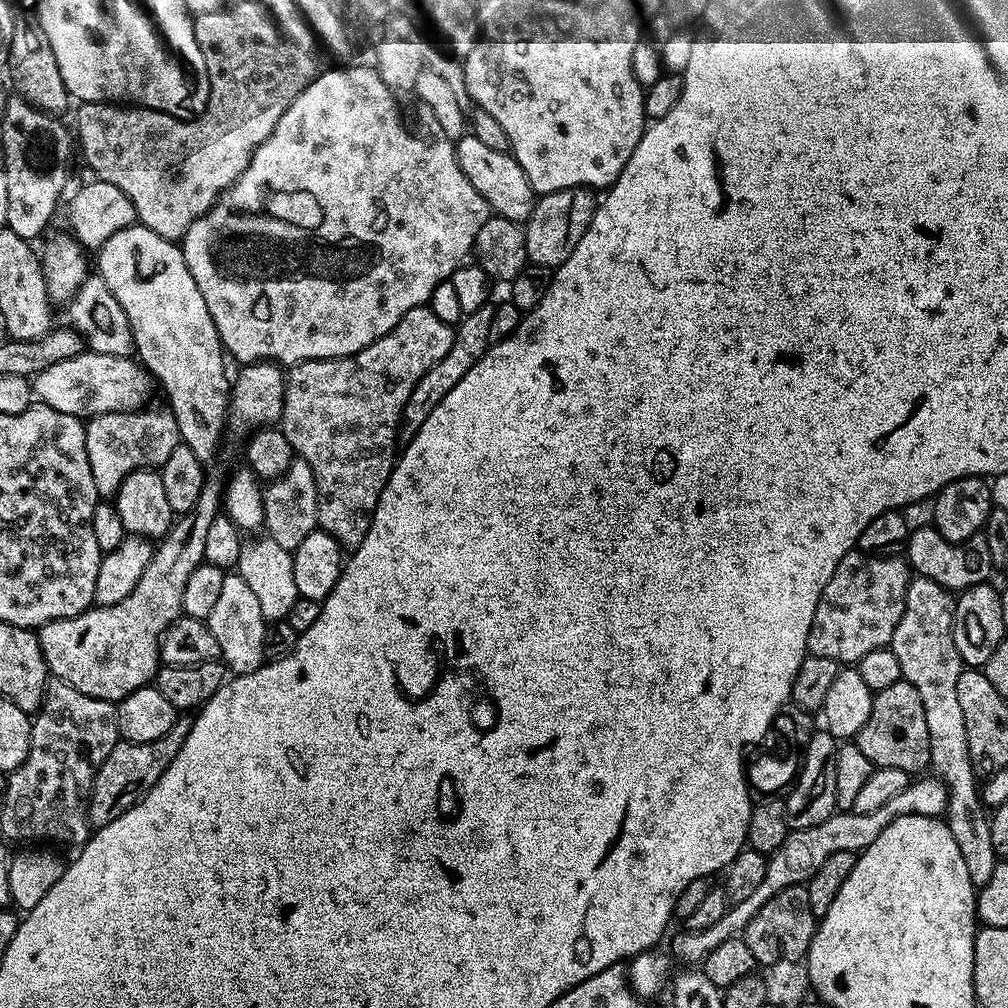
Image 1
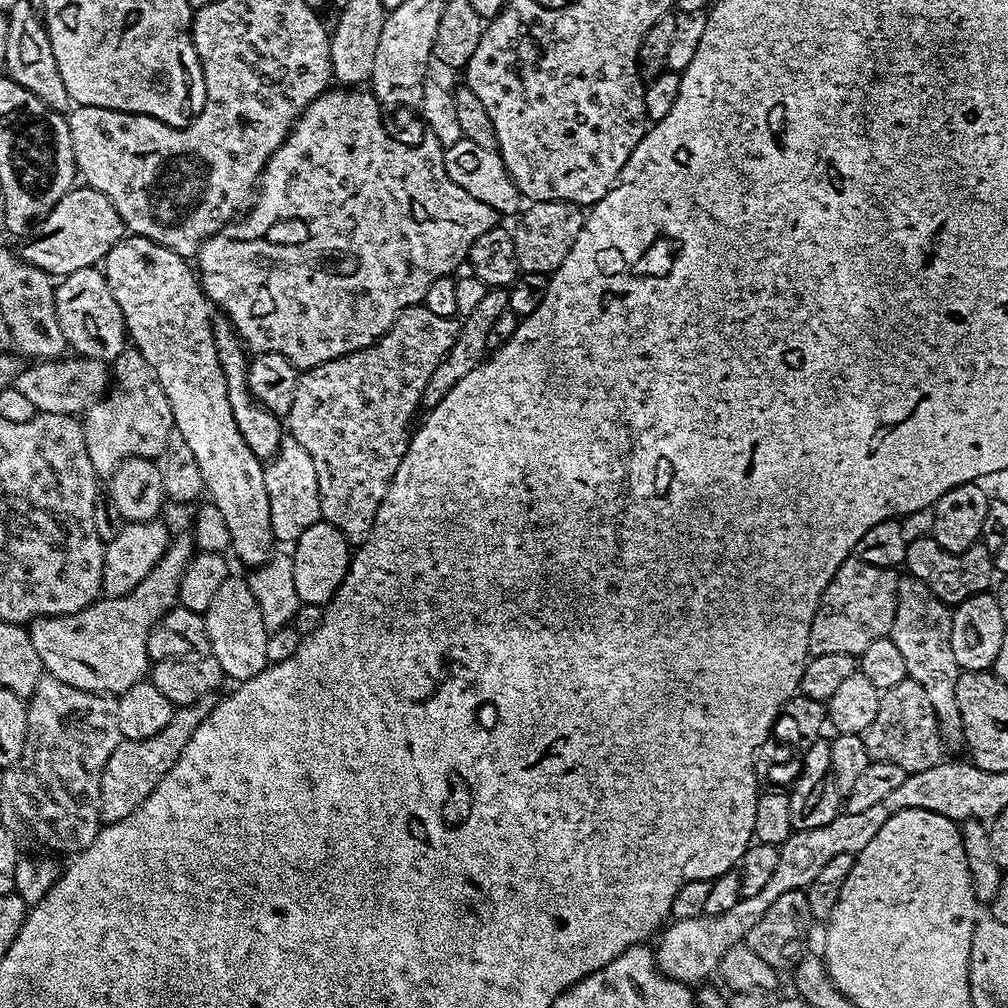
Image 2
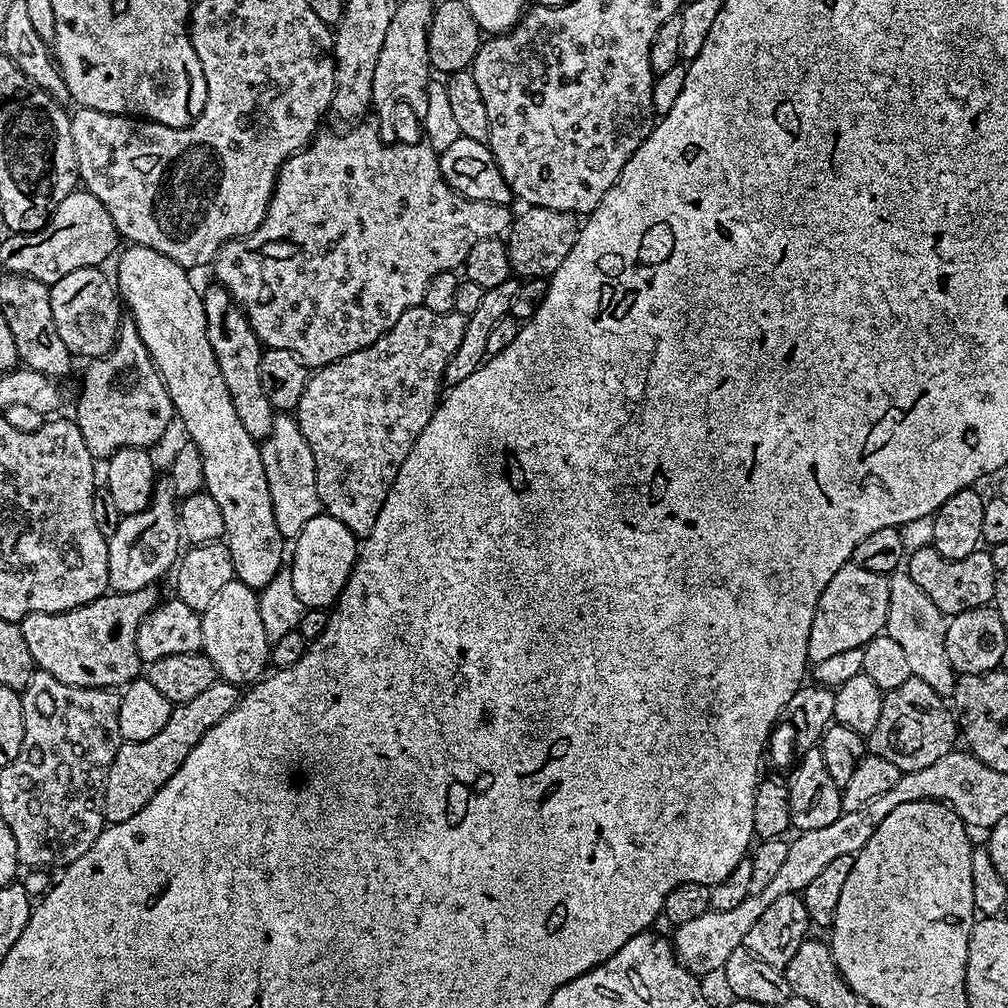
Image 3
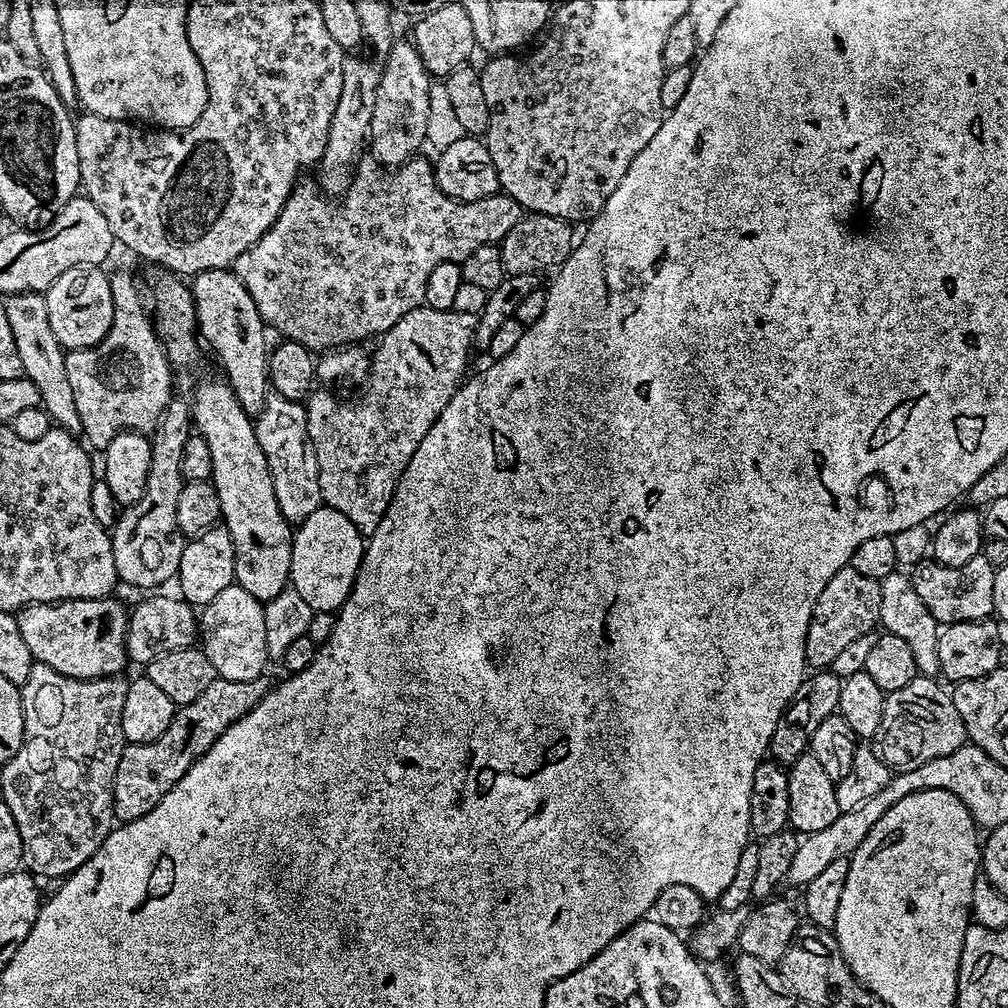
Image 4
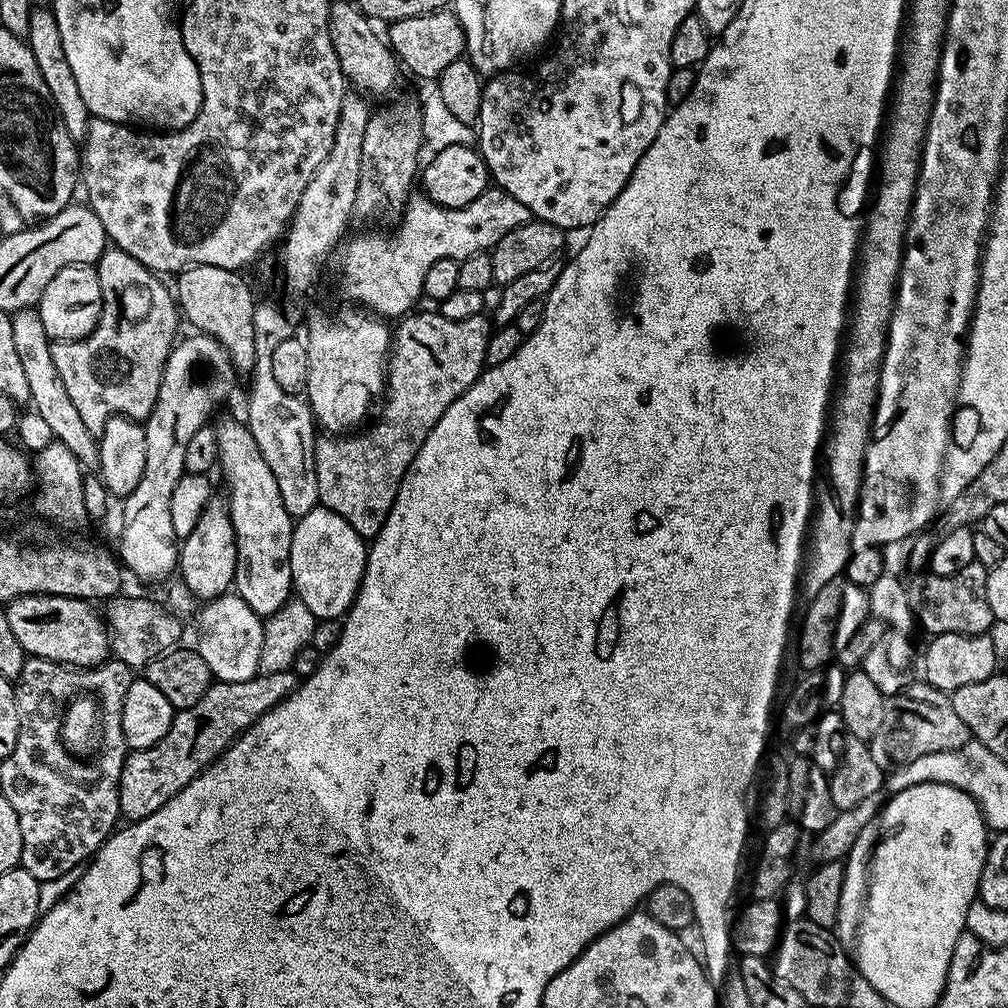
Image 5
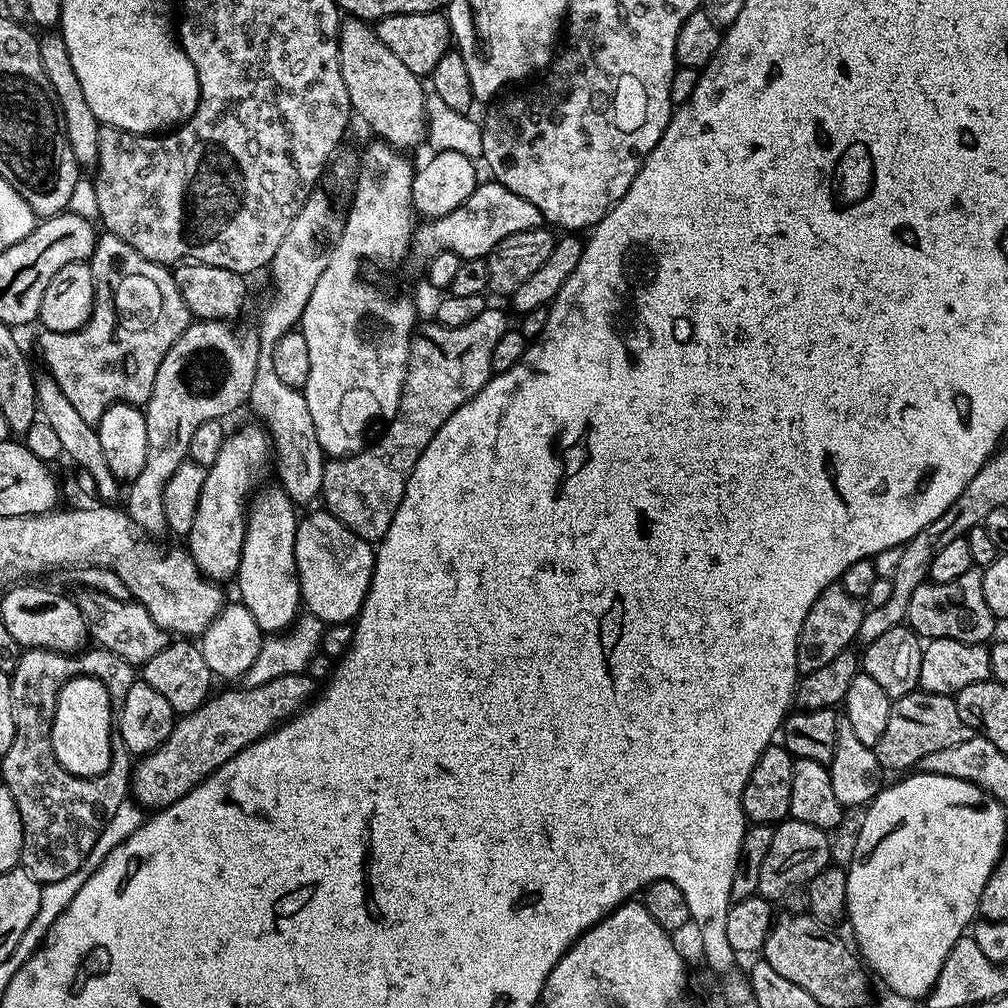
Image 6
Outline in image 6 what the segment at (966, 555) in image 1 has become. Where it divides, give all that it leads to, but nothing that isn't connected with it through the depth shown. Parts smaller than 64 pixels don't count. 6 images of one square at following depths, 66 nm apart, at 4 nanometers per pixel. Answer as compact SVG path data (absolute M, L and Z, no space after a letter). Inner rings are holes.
M973 566L962 574L962 578L954 578L954 582L928 580L918 586L910 598L907 627L925 641L950 638L967 644L987 645L993 639L992 631L998 620L990 606L986 606L986 597L982 595L983 577L984 569Z

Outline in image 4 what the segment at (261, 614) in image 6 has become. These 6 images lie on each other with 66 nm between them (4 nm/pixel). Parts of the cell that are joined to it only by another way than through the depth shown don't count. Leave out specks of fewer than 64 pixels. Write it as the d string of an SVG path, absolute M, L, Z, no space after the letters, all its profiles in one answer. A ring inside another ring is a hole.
M208 380L197 386L196 401L190 404L190 420L195 431L206 440L206 446L210 448L211 482L218 494L223 527L228 529L228 537L234 544L234 558L238 561L235 583L240 584L242 590L254 594L254 598L266 602L283 588L289 587L293 529L282 510L278 510L270 470L266 466L266 454L262 454L262 446L258 446L253 417L244 412L242 406L238 406L227 383L217 380Z

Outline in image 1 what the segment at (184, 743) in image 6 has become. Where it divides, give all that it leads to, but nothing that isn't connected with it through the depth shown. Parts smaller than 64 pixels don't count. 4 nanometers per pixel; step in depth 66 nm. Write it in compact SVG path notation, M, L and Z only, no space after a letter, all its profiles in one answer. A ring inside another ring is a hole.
M177 719L174 726L162 738L154 742L130 742L120 740L110 750L106 762L96 771L96 777L92 783L92 797L88 800L88 811L86 819L93 829L107 830L111 824L123 816L126 810L137 807L140 801L147 797L148 793L155 789L156 785L164 779L164 771L180 755L182 742L190 734L194 727L191 719Z

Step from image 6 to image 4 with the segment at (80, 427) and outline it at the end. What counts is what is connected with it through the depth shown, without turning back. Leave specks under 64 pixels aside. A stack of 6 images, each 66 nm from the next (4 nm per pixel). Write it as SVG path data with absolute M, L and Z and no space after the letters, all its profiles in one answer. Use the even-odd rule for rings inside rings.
M36 291L13 292L3 301L6 310L6 322L10 322L10 330L14 334L14 346L18 346L18 358L22 358L24 367L23 375L38 386L40 403L48 413L53 425L65 428L73 434L80 432L80 419L78 418L78 406L74 406L74 390L70 390L70 378L66 378L66 366L64 357L66 349L60 345L58 338L54 338L54 330L50 327L50 318L46 314L46 302L43 295Z

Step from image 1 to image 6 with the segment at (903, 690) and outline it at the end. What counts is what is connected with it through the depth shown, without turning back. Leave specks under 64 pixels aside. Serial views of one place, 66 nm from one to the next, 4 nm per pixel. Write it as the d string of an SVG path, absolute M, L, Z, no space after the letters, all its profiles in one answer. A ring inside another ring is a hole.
M917 690L893 699L890 722L886 722L886 730L882 738L878 738L874 751L884 769L912 770L922 758L926 758L926 754L934 754L934 750L946 750L946 746L958 746L958 742L966 742L973 734L973 728L962 722L962 714L958 714L953 697Z

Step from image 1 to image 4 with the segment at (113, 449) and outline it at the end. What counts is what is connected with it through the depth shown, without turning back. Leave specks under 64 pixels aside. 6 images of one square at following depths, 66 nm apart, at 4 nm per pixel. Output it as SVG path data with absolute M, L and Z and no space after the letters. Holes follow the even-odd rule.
M113 271L110 294L113 318L106 336L89 348L71 349L64 357L66 378L70 378L70 390L74 390L74 406L78 406L80 432L96 450L103 450L119 432L151 433L174 398L174 368L156 337L156 325L149 309L144 309L135 278L128 272Z

